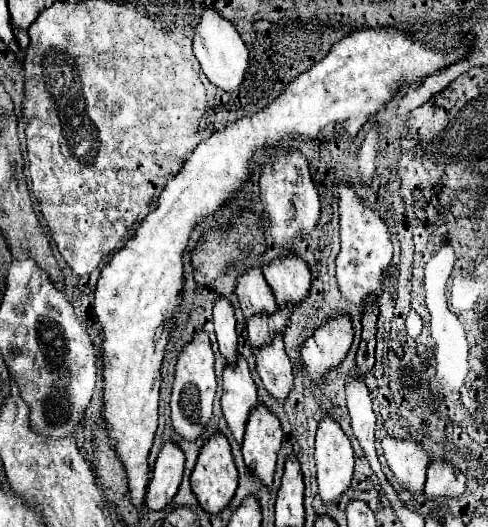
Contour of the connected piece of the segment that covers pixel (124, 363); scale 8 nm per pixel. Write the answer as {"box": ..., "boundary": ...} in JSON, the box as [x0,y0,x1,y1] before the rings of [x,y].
{"box":[94,28,470,506],"boundary":[[[366,28],[344,36],[338,44],[332,46],[328,56],[312,66],[308,72],[294,78],[284,92],[270,102],[260,112],[246,116],[242,120],[226,124],[224,130],[212,134],[206,142],[198,144],[192,152],[184,168],[178,176],[174,176],[158,198],[158,206],[142,220],[134,238],[114,254],[114,258],[104,266],[98,286],[96,286],[96,300],[94,310],[104,328],[104,420],[108,424],[108,434],[114,440],[116,452],[126,466],[128,474],[128,488],[134,506],[142,506],[144,492],[148,486],[148,452],[152,448],[154,432],[158,426],[158,390],[162,384],[162,360],[166,354],[166,346],[172,338],[172,330],[176,326],[174,314],[182,308],[182,286],[184,286],[184,250],[190,244],[190,236],[194,226],[202,224],[202,218],[212,216],[220,210],[220,206],[230,200],[248,180],[250,180],[250,160],[260,150],[274,148],[286,138],[292,136],[306,136],[310,140],[318,140],[320,132],[328,126],[336,130],[338,136],[358,136],[362,126],[368,118],[382,110],[398,92],[402,84],[416,84],[428,76],[434,76],[446,70],[450,64],[462,60],[468,54],[470,40],[462,40],[456,48],[438,48],[424,44],[422,40],[414,38],[412,32],[404,32],[402,28]]]}

